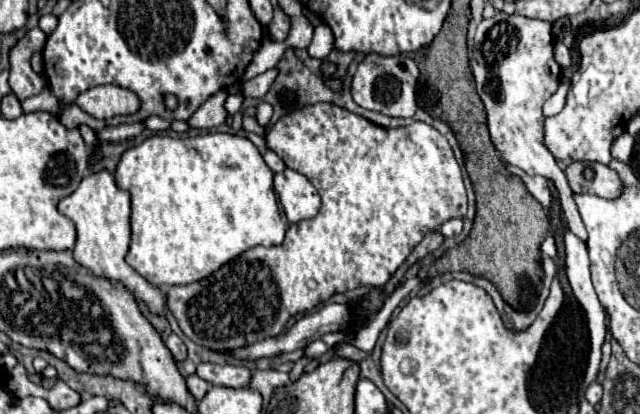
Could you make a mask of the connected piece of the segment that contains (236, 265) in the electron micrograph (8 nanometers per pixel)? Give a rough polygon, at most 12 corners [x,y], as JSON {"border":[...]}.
{"border":[[333,103],[267,147],[323,205],[167,291],[209,351],[285,331],[335,293],[383,287],[463,219],[453,149]]}

